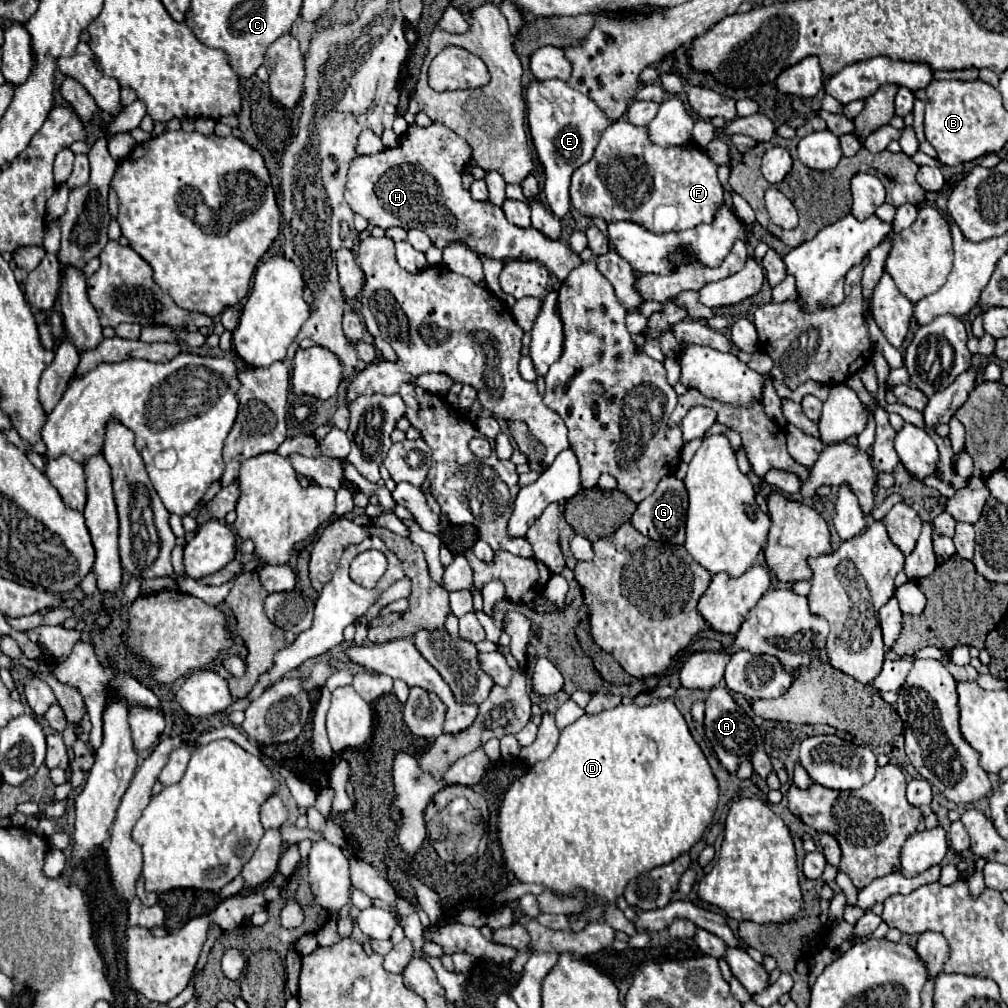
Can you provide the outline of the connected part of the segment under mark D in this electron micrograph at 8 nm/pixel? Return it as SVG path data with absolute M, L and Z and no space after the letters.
M658 700L656 704L650 704L650 706L644 706L644 708L640 708L636 704L628 704L628 706L620 704L616 708L604 710L604 712L594 714L594 716L582 716L574 724L566 726L560 732L560 740L558 740L558 746L556 746L554 754L548 760L536 762L530 768L528 774L518 778L508 788L508 792L506 792L504 800L502 800L502 808L500 808L500 824L498 824L498 828L500 828L500 846L504 850L506 866L514 872L514 876L520 882L544 884L548 890L552 890L556 894L564 894L564 896L576 894L578 886L582 886L582 888L586 888L586 890L590 890L594 894L594 898L588 902L590 912L570 916L572 930L580 932L580 930L584 930L586 924L602 918L602 914L604 914L602 900L616 902L616 898L622 896L622 892L624 892L630 878L636 878L642 872L650 872L652 868L668 864L674 858L678 858L680 854L686 854L704 836L706 828L710 826L712 816L716 812L718 796L720 796L720 790L718 790L718 782L716 782L716 778L712 774L712 768L708 766L706 756L702 754L700 746L692 738L684 716L680 714L680 710L674 706L672 700Z

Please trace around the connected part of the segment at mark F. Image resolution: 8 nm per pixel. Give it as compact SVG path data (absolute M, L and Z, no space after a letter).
M618 120L604 130L594 156L572 174L570 198L572 206L586 218L592 216L606 222L634 220L656 234L678 232L714 220L714 212L724 200L724 188L718 180L716 170L718 166L696 144L660 148L650 142L644 126L632 126L626 120Z

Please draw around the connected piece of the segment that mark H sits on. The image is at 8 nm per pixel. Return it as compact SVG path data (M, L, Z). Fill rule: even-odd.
M434 122L430 128L410 126L396 148L388 148L376 156L358 156L350 164L346 202L364 216L368 224L380 228L400 226L404 230L418 228L426 232L434 246L444 250L448 242L464 242L474 254L508 262L512 258L540 262L548 266L560 282L580 264L562 240L548 240L534 228L518 228L510 224L500 206L472 200L462 188L462 168L470 162L470 146L450 128Z

